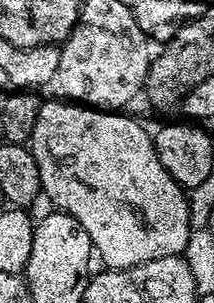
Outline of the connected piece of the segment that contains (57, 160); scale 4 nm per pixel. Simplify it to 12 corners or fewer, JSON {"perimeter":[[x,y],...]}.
{"perimeter":[[42,102],[44,198],[122,271],[181,255],[188,194],[125,113]]}

